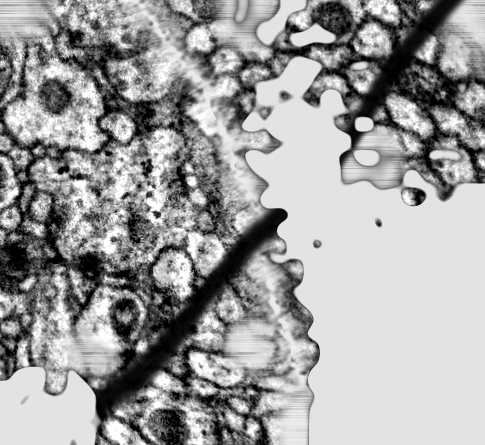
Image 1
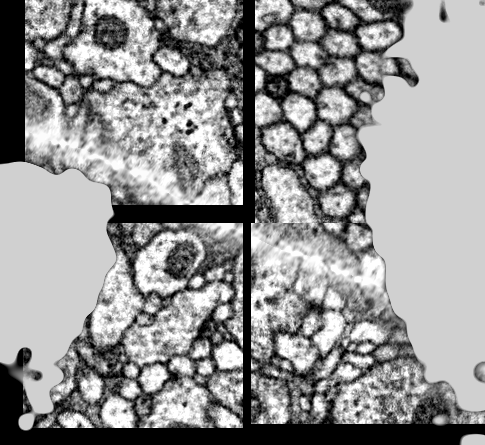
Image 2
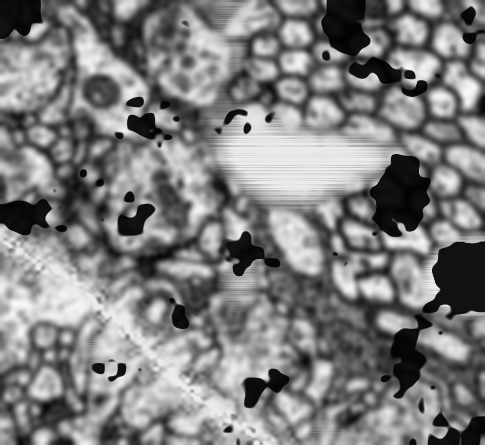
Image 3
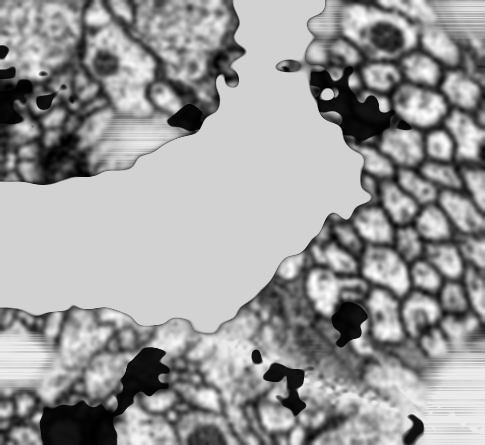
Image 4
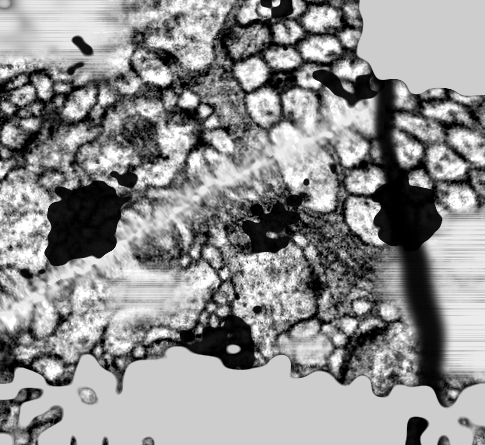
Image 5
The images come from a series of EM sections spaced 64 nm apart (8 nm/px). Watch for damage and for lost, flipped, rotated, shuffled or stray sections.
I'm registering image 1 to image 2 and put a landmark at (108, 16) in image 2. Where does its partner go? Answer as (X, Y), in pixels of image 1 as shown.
(51, 79)

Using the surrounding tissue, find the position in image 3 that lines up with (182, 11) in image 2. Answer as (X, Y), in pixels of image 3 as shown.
(172, 69)

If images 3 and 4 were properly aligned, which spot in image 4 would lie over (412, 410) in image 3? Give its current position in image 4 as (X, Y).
(390, 431)

